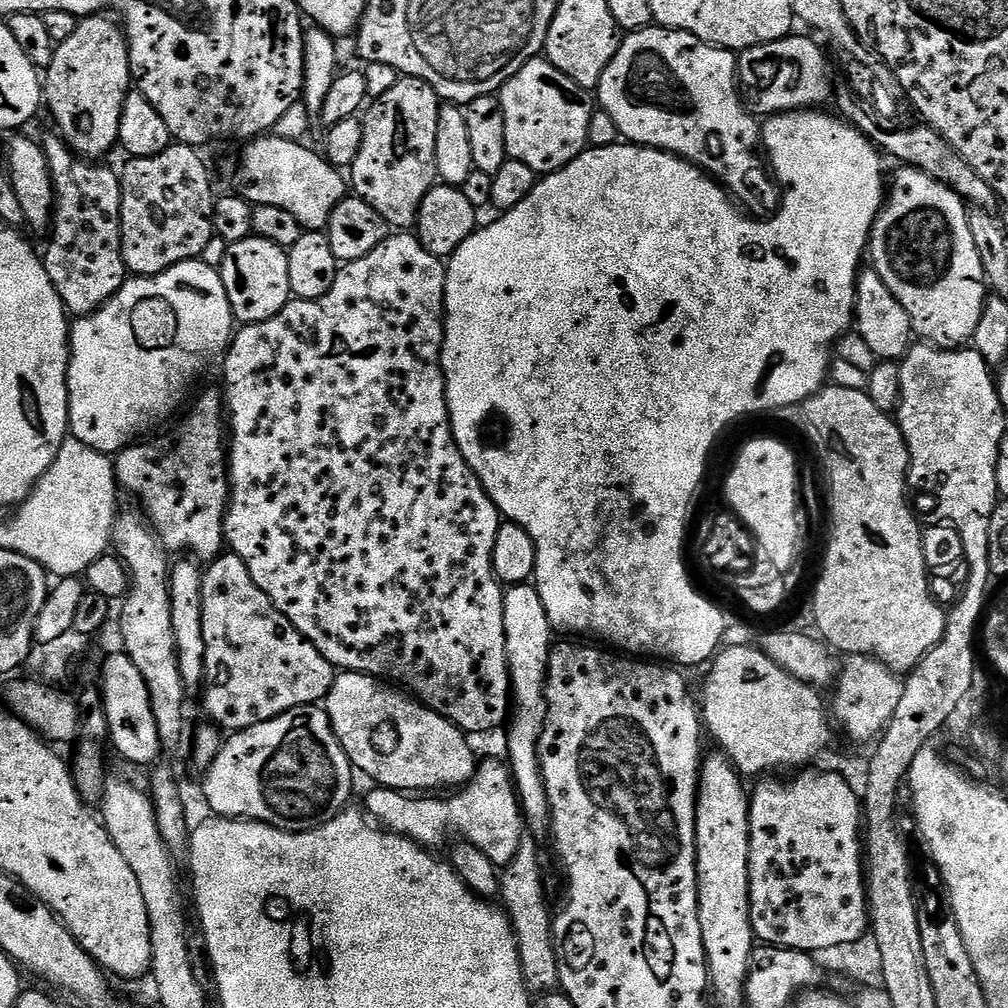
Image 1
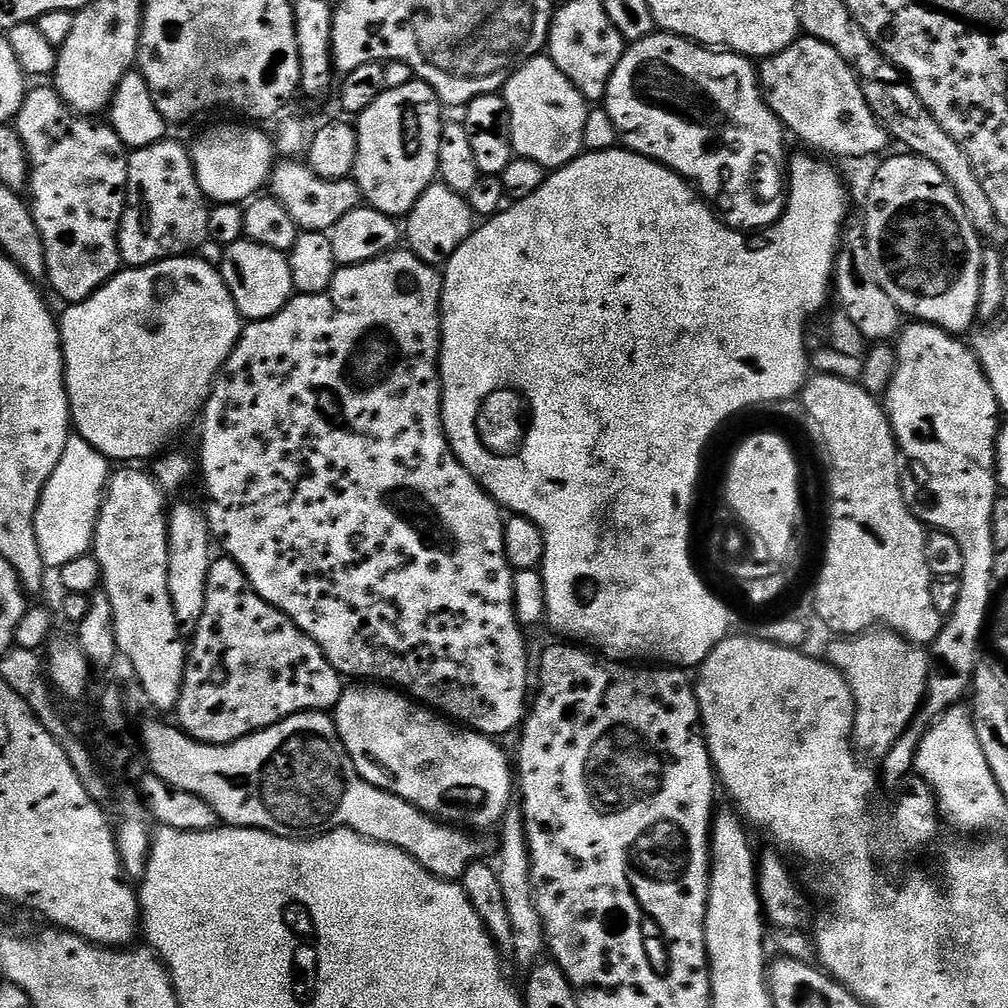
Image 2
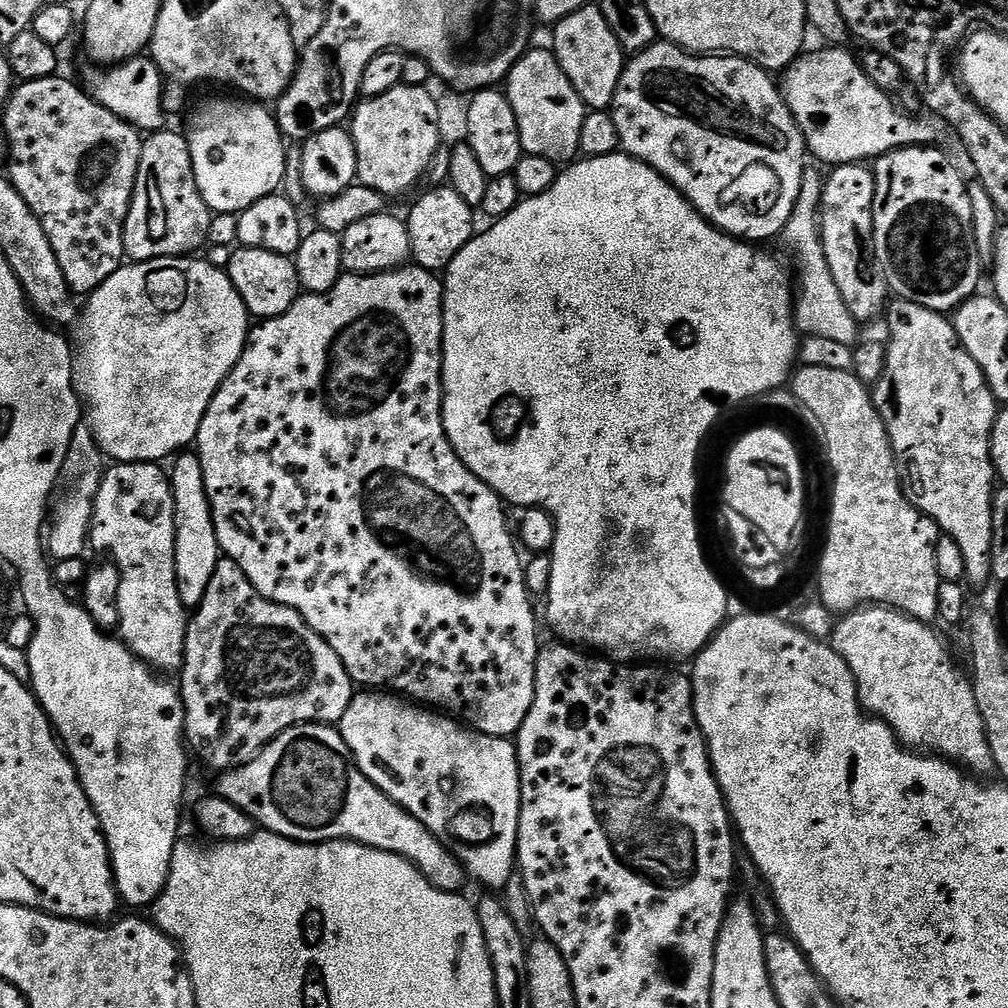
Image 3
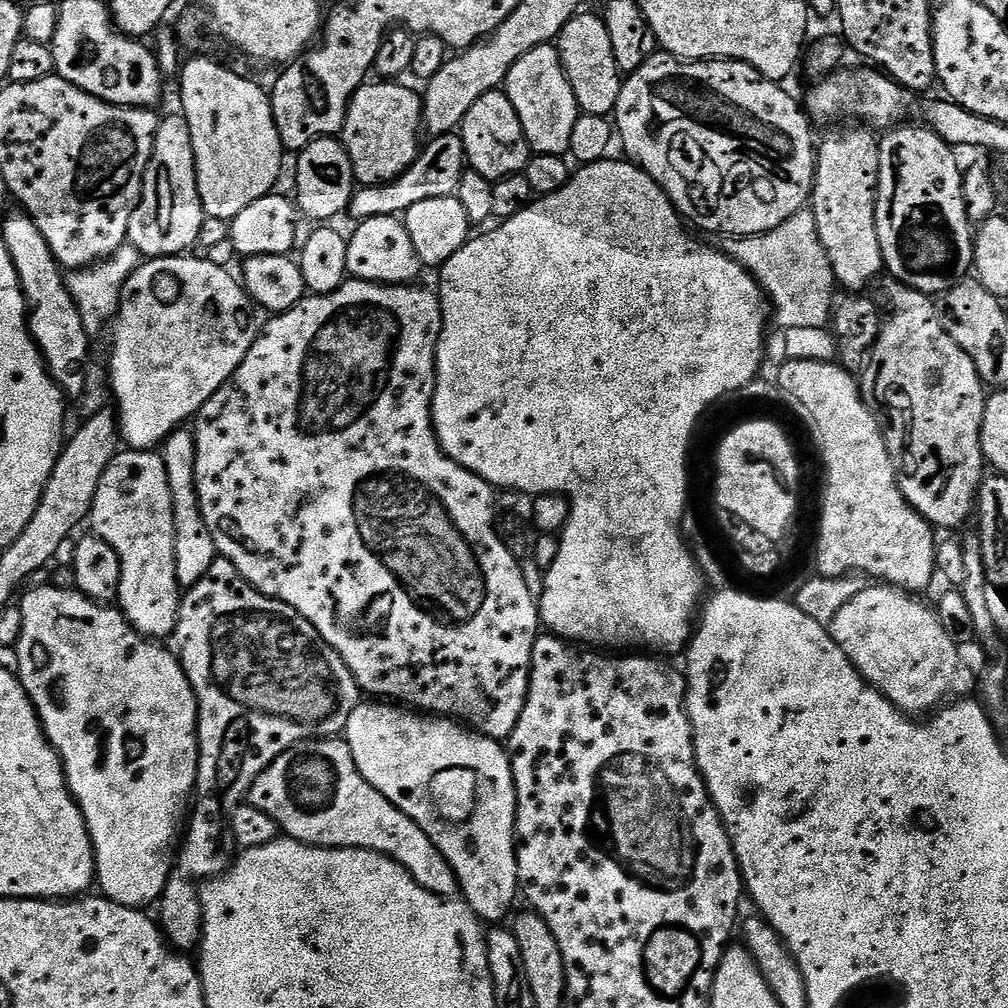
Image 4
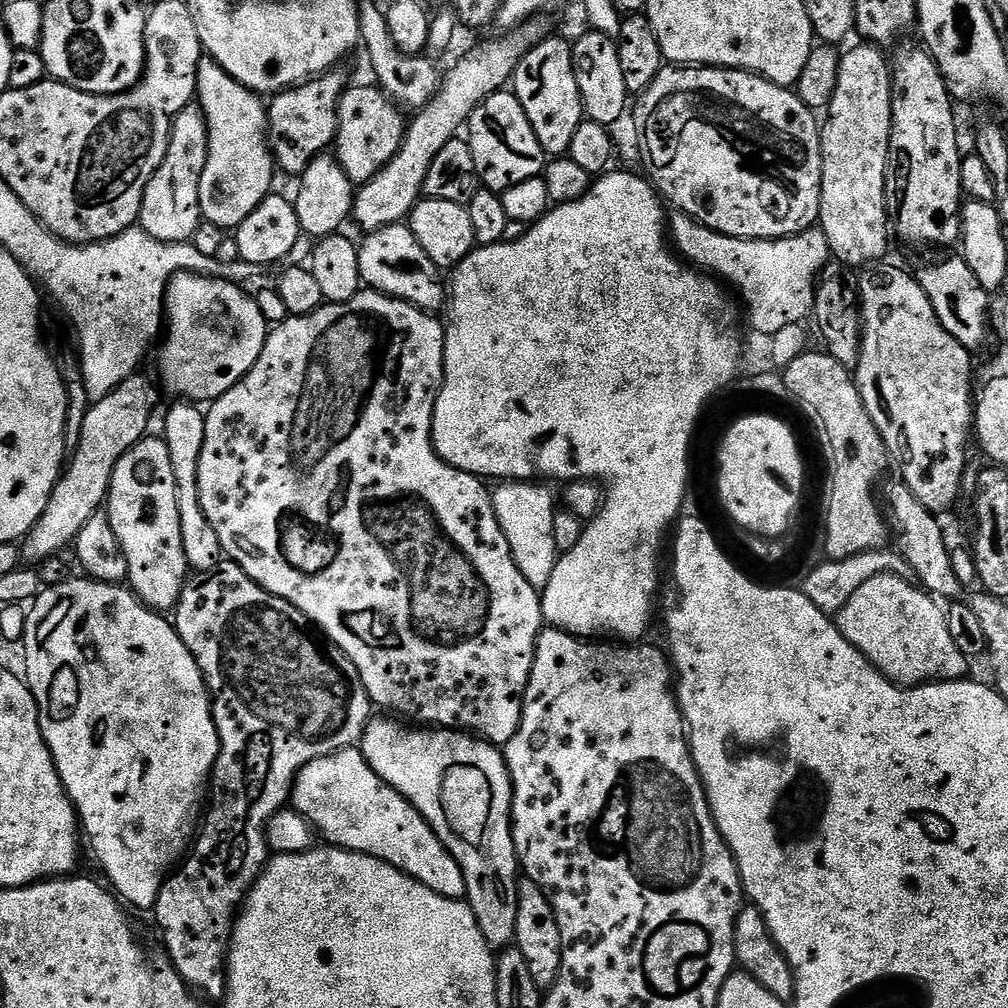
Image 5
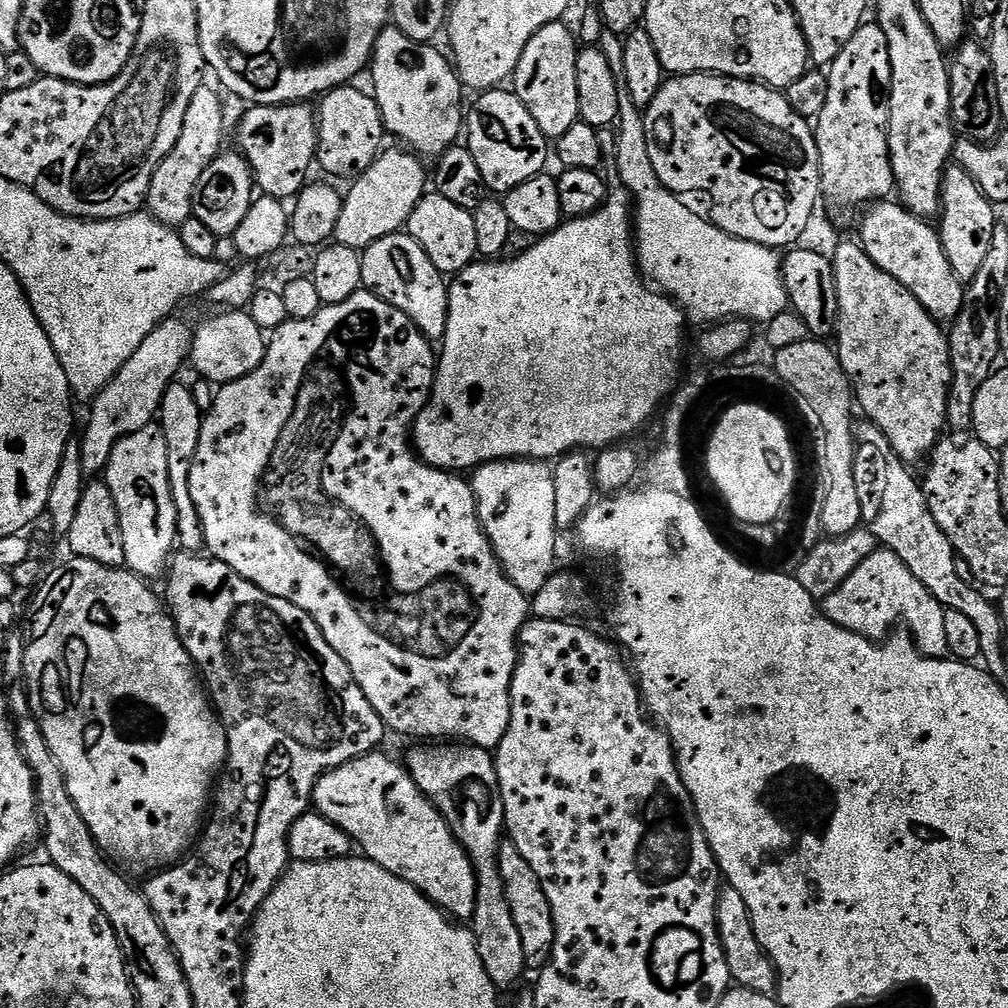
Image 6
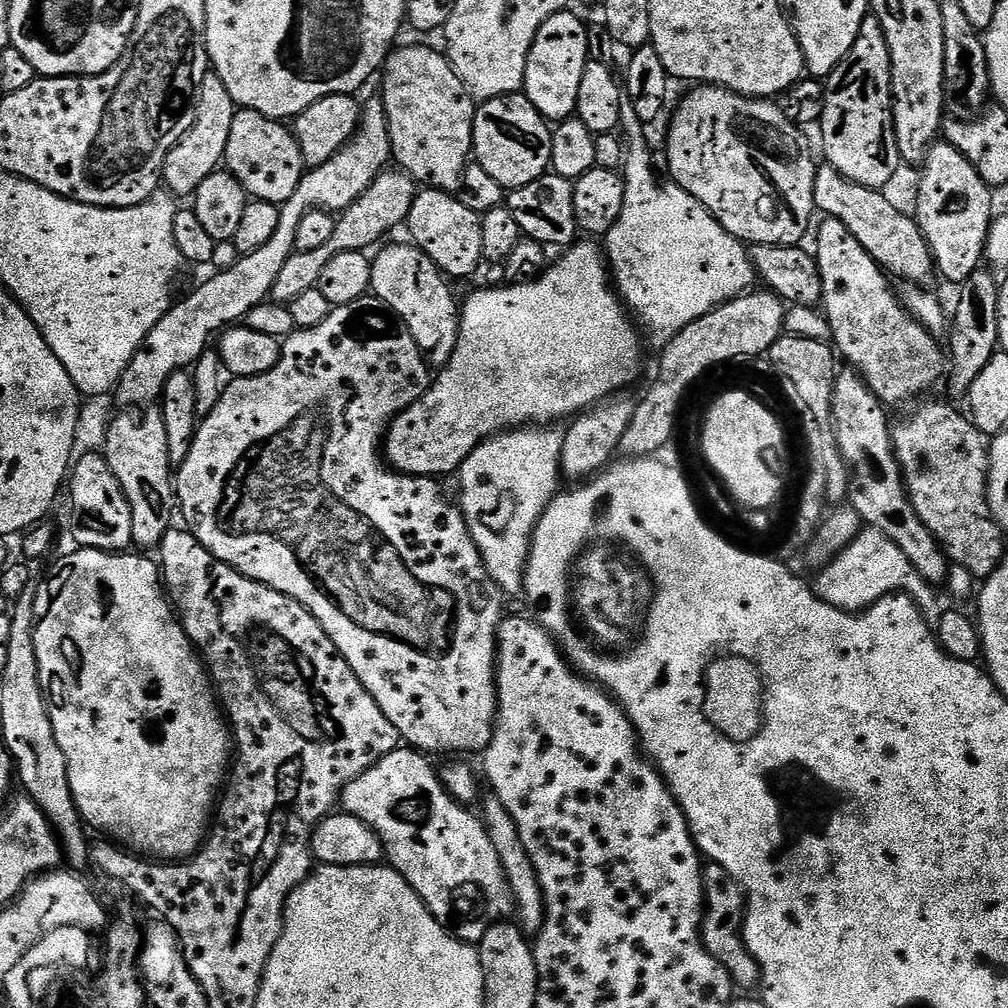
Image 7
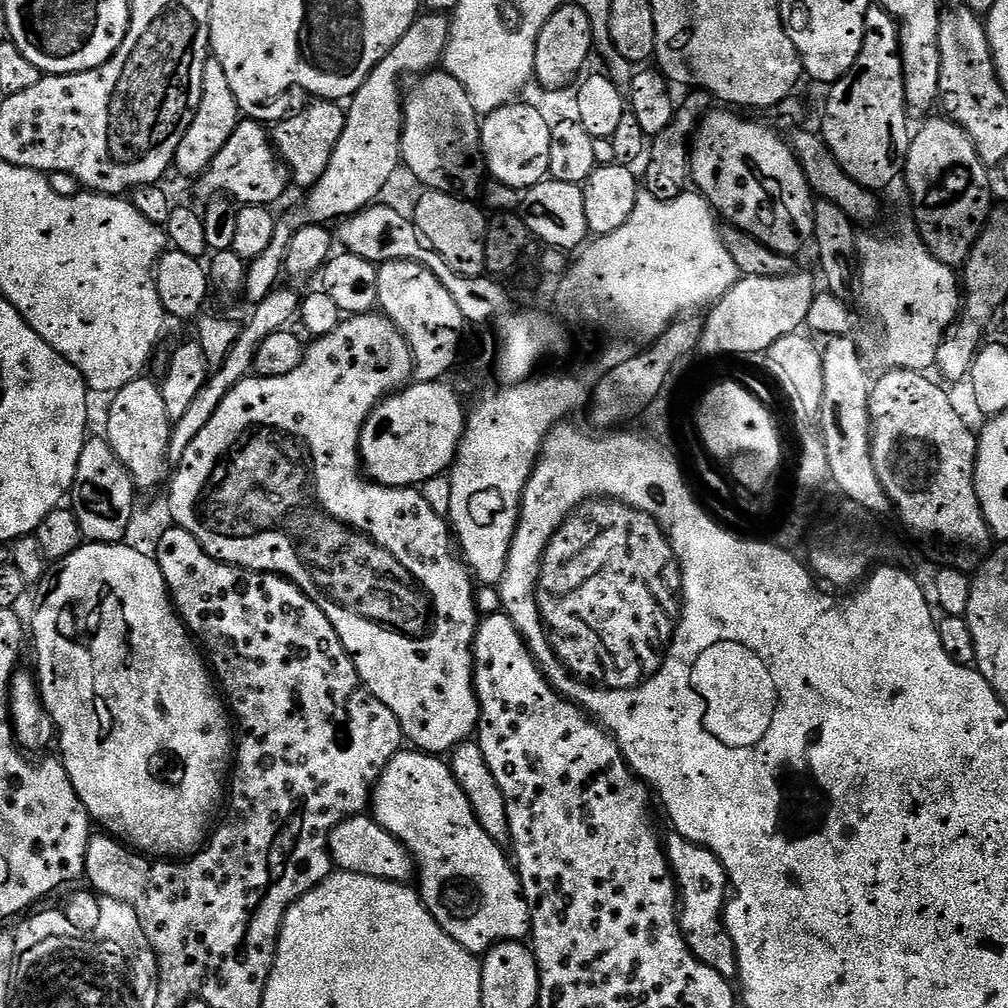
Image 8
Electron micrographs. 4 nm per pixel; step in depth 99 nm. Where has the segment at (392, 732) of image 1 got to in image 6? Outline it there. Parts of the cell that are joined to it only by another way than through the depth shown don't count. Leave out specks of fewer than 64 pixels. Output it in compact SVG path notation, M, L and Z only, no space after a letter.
M436 742L431 746L416 747L420 748L409 754L406 767L412 773L418 790L422 790L425 798L439 810L456 835L456 841L472 857L472 864L476 867L478 903L470 927L476 936L482 966L485 966L492 984L504 990L521 978L526 972L526 965L522 937L518 934L514 914L510 914L510 902L506 902L502 874L496 865L496 851L501 846L502 833L506 828L496 761L489 749L461 746L456 742Z

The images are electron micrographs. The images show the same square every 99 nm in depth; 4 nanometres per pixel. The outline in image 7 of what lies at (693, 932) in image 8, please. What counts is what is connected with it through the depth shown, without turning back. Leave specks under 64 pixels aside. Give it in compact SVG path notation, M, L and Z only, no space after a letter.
M711 862L703 865L704 869L704 918L700 922L700 937L704 948L730 974L733 985L740 988L741 993L752 994L760 986L760 964L750 954L744 941L744 913L746 911L746 897L744 890L736 879L722 867L721 864Z

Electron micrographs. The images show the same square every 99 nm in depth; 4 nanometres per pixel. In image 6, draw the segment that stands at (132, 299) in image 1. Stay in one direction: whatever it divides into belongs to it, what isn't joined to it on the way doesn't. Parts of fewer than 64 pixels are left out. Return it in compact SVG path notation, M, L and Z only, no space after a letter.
M224 310L213 320L195 325L192 333L190 364L193 364L205 381L216 386L229 384L231 380L250 374L264 357L266 336L255 324L254 318L244 310Z

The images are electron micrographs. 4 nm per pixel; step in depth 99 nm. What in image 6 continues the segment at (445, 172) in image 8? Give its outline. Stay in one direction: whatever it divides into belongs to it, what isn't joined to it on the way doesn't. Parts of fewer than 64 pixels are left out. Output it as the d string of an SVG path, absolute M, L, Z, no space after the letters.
M394 26L380 31L378 42L372 51L370 73L372 72L372 84L376 87L374 99L384 119L384 127L391 135L393 132L398 139L405 140L409 144L405 145L413 153L424 158L443 156L459 141L456 140L459 136L461 139L462 129L466 124L465 109L463 107L460 109L460 99L466 95L466 92L460 83L460 77L456 75L453 61L445 53L444 56L436 46L414 42Z

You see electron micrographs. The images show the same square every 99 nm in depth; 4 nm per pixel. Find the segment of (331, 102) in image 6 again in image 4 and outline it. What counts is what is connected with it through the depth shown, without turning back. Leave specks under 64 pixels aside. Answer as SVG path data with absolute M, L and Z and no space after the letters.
M365 82L361 84L360 89L352 95L352 101L348 103L348 113L344 119L344 131L342 133L342 143L344 149L348 152L348 157L352 163L352 169L356 175L357 185L360 186L371 186L373 184L388 184L391 180L397 180L404 171L416 161L417 156L420 154L422 147L422 139L420 140L420 134L422 135L422 125L424 123L424 102L421 96L421 93L415 92L412 88L407 88L406 85L400 84L404 82Z

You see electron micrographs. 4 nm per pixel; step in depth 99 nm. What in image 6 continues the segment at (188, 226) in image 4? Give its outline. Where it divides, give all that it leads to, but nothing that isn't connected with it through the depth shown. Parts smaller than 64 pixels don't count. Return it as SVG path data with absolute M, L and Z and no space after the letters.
M205 82L198 90L194 90L194 98L190 98L190 110L186 110L186 118L182 122L182 134L178 134L178 142L170 154L166 154L150 182L147 211L164 224L179 226L190 219L198 180L225 147L224 104L210 84Z

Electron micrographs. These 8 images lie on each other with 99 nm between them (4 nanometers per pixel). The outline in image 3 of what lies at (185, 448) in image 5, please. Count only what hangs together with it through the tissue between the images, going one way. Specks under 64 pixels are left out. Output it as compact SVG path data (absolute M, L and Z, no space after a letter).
M184 450L171 461L171 464L170 483L174 498L174 522L176 523L174 566L176 567L178 594L182 598L185 609L194 610L202 602L206 594L206 586L210 586L210 578L214 578L214 570L222 559L222 553L218 534L214 530L212 507L208 501L206 486L202 478L200 457L195 451Z

